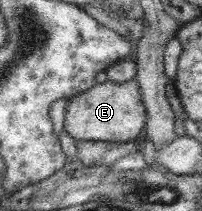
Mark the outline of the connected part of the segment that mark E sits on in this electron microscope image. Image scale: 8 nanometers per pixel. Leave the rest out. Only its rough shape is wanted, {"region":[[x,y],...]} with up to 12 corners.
{"region":[[135,78],[71,97],[64,130],[75,141],[126,143],[142,135]]}

